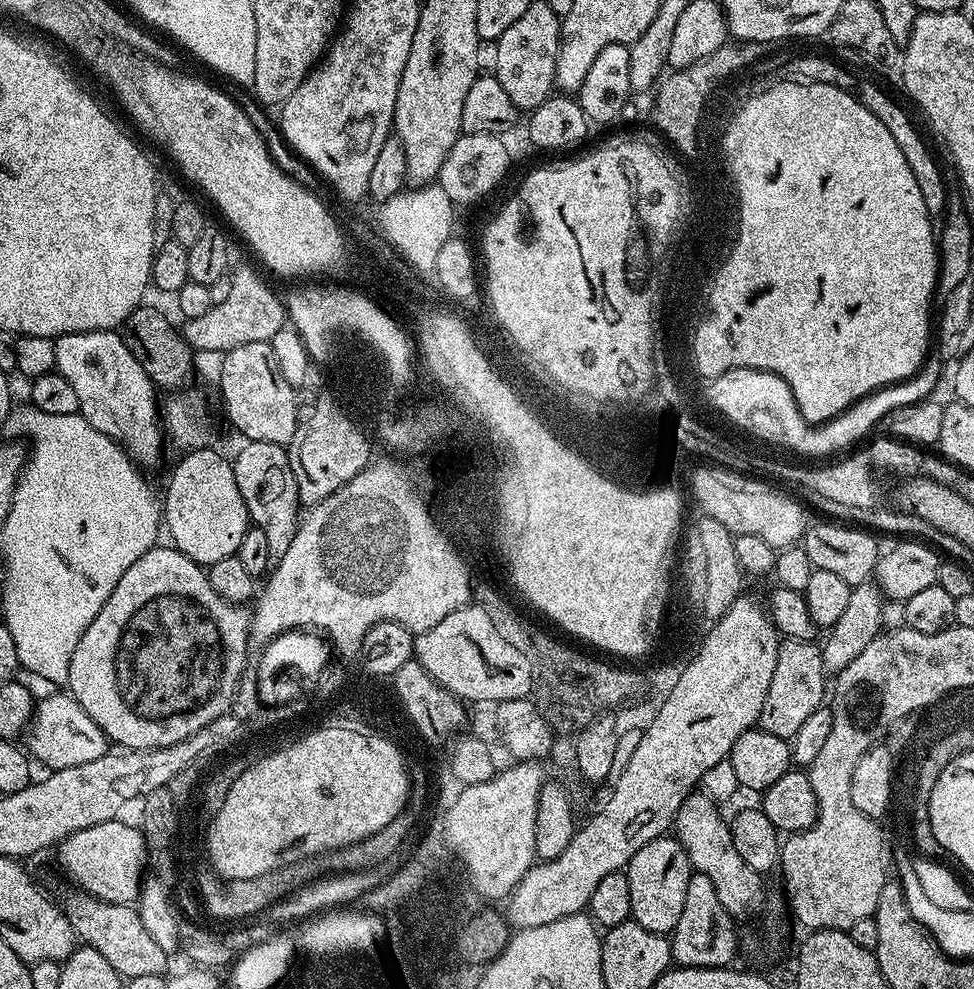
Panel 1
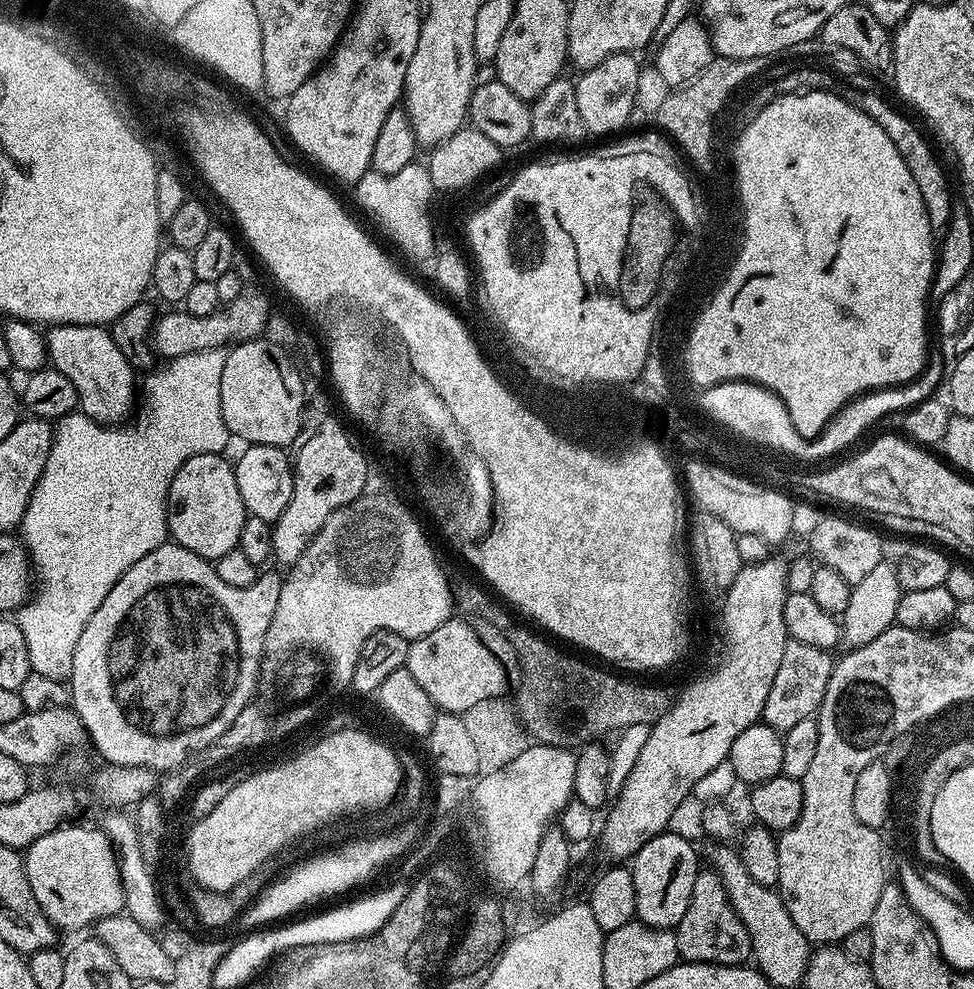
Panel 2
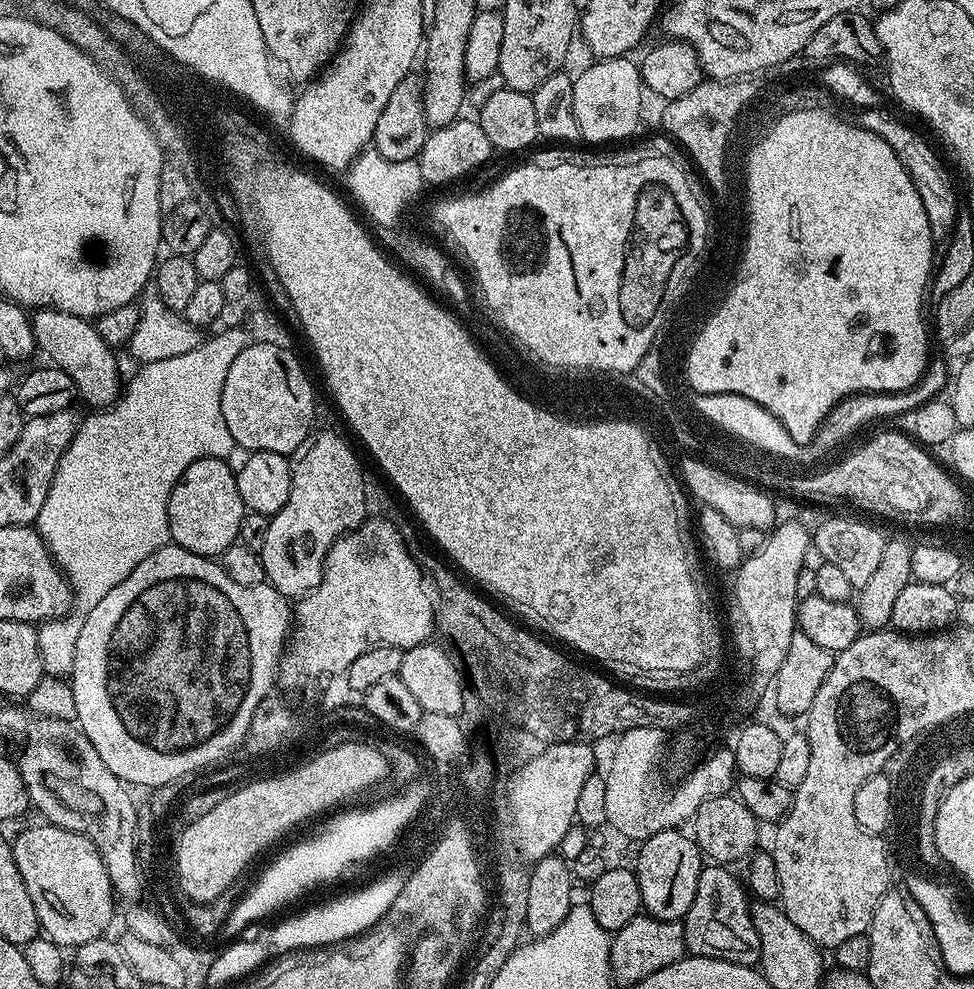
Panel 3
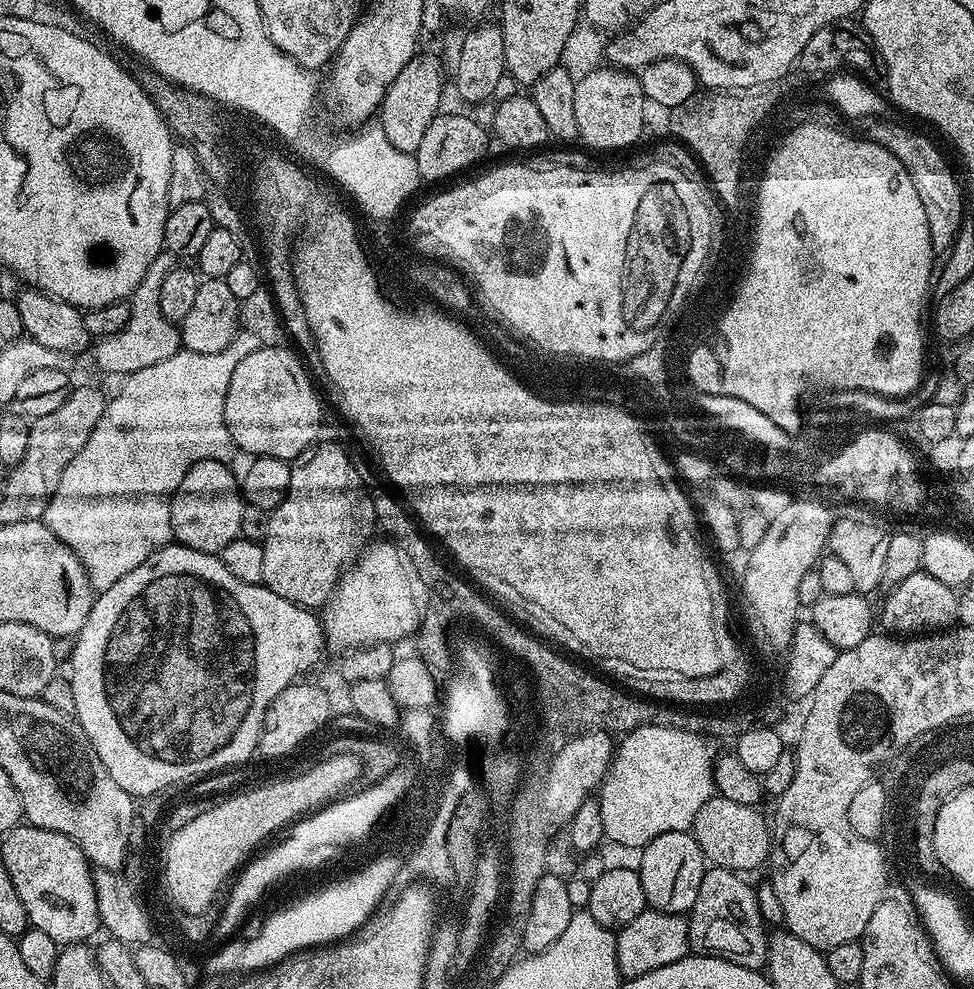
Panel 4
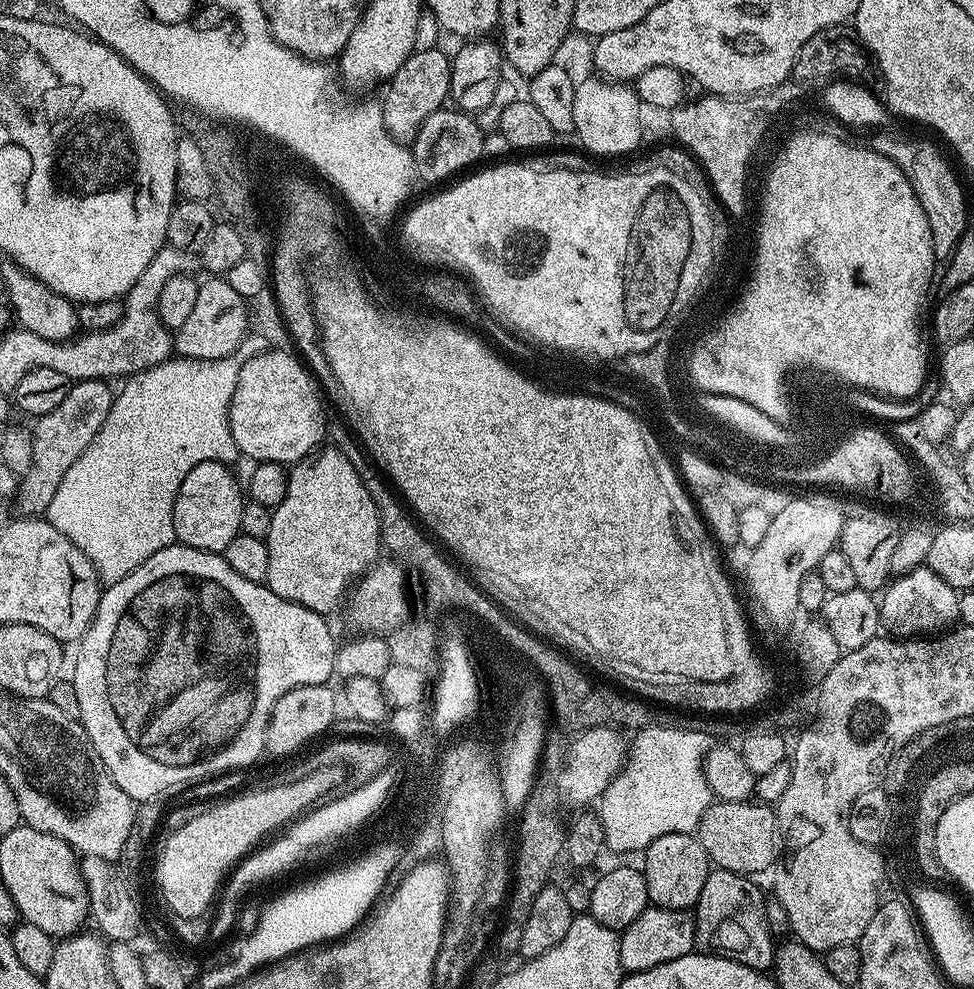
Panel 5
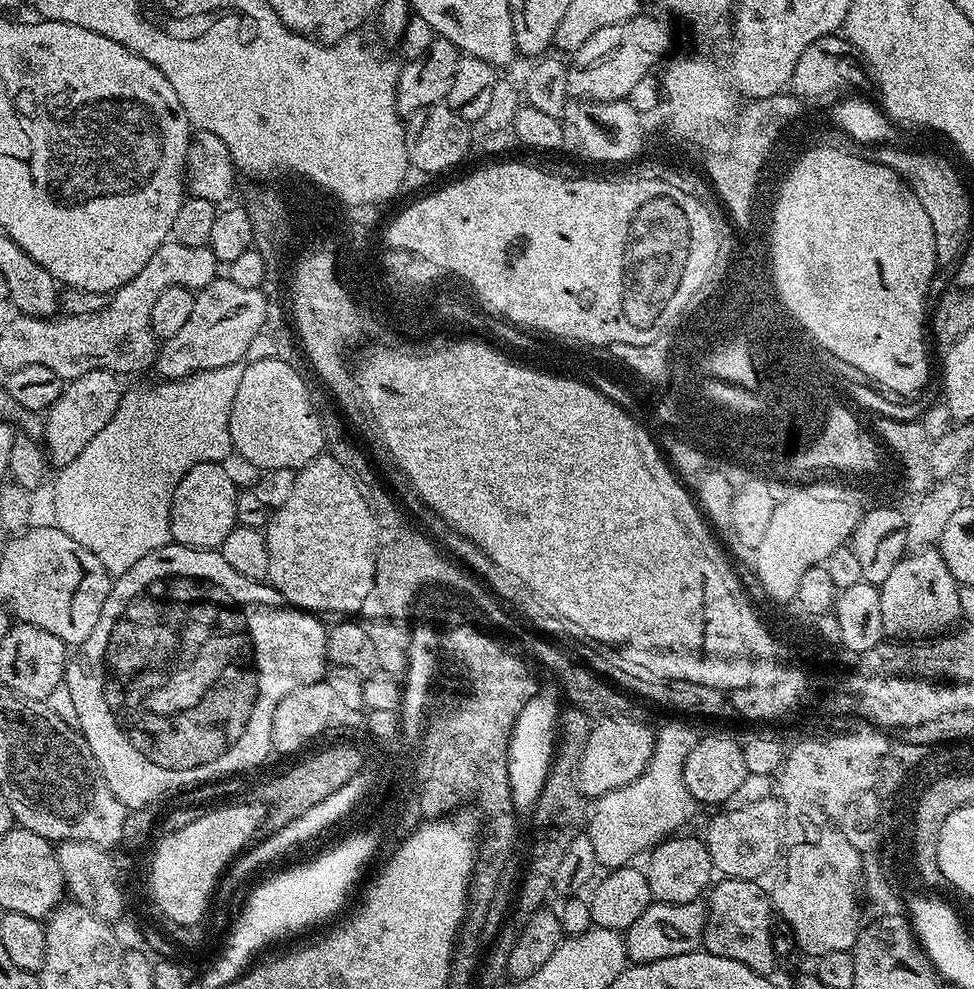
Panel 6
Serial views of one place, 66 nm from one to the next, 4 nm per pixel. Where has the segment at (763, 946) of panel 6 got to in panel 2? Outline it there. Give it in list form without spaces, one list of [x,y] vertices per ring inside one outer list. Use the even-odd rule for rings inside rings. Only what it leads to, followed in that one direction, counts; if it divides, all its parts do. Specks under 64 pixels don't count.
[[[702,870],[695,878],[695,894],[682,922],[674,929],[678,938],[680,960],[690,964],[731,964],[740,966],[751,955],[748,932],[729,904],[720,875]]]

